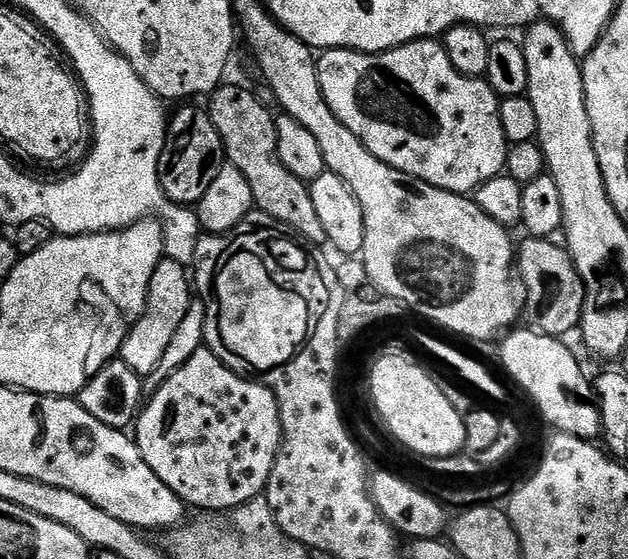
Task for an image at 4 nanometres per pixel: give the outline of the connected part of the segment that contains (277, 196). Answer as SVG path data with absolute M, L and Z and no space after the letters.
M221 84L217 90L213 90L206 103L208 115L214 120L214 128L218 128L218 136L222 136L225 159L231 166L238 168L242 176L246 176L252 201L259 213L274 216L274 220L282 220L282 224L306 236L306 240L313 242L316 247L323 247L328 237L314 208L309 183L298 180L298 176L289 172L278 156L278 132L276 118L271 114L273 111L246 87L228 85Z

